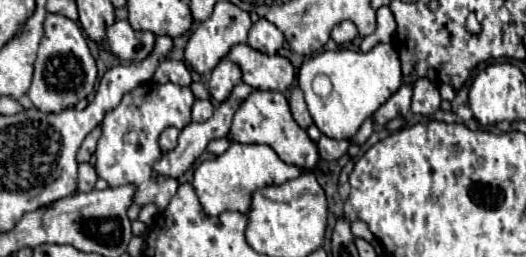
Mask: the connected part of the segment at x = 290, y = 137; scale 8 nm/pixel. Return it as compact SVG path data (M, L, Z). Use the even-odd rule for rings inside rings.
M252 91L252 95L236 111L230 133L228 133L228 139L244 143L244 145L268 145L276 151L276 155L284 163L296 165L300 169L312 169L318 161L316 143L292 119L288 101L278 91Z

